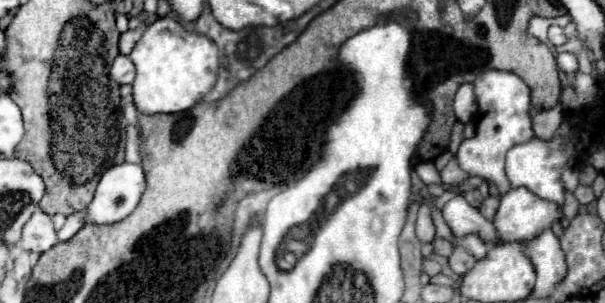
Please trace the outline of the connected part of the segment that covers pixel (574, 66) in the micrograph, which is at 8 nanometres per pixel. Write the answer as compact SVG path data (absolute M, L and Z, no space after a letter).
M558 54L556 56L556 64L558 64L558 70L564 72L566 76L572 76L576 70L578 70L578 62L574 58L574 54Z

